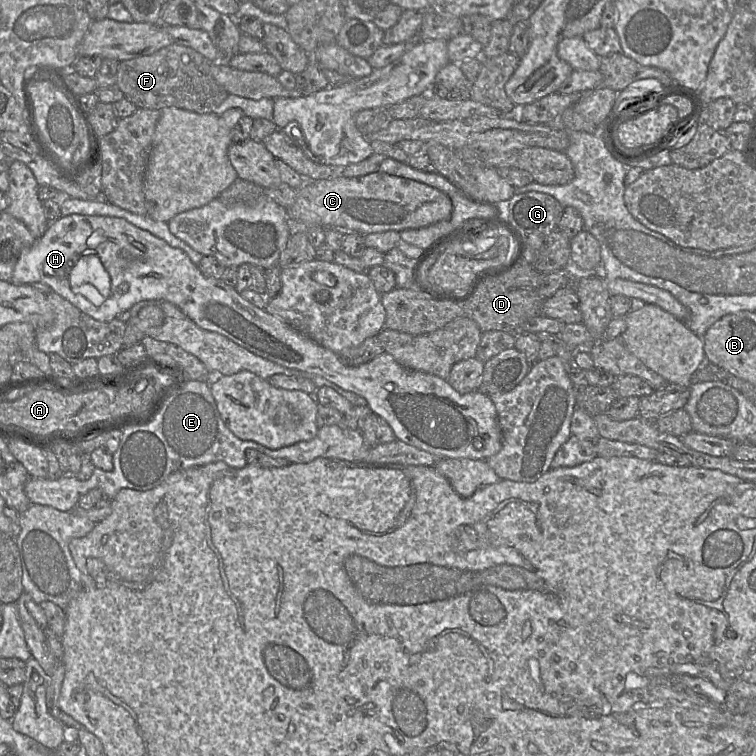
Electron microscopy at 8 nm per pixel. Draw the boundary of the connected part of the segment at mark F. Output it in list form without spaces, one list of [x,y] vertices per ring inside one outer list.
[[[173,43],[151,55],[119,62],[116,84],[137,108],[176,107],[198,114],[213,113],[229,93],[213,78],[212,63],[196,50]]]

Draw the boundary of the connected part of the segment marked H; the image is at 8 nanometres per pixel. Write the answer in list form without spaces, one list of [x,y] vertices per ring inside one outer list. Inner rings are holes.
[[[71,214],[49,222],[44,235],[21,253],[12,283],[48,285],[100,322],[117,318],[142,300],[170,302],[202,329],[219,333],[257,356],[286,368],[322,376],[362,396],[373,413],[390,425],[396,439],[439,459],[485,460],[502,448],[497,410],[487,394],[480,390],[461,394],[446,380],[409,370],[386,352],[367,363],[349,366],[339,354],[256,307],[222,279],[202,274],[181,249],[171,247],[123,218]]]

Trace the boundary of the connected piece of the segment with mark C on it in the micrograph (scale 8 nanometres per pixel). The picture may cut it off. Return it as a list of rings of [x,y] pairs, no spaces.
[[[378,171],[360,177],[336,176],[306,181],[297,190],[297,197],[286,212],[290,219],[307,226],[341,226],[348,233],[368,235],[430,226],[447,220],[452,210],[452,202],[444,192],[412,179]]]

